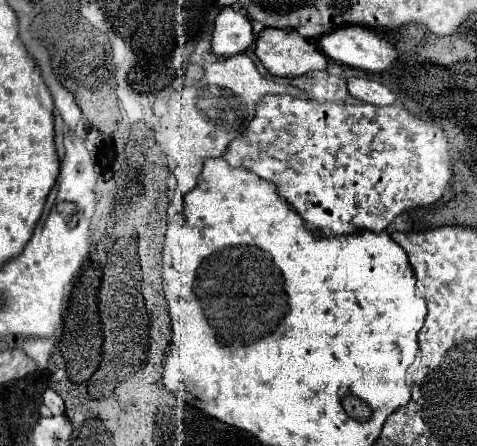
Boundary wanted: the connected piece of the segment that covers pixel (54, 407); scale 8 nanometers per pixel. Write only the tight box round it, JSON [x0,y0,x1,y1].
[41,388,65,414]

